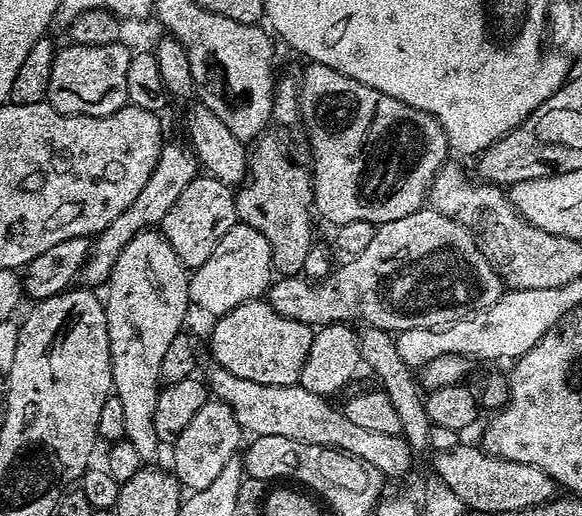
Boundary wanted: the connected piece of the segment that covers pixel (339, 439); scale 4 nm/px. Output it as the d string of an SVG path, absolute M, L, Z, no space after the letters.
M214 367L212 371L210 376L207 376L207 386L210 393L214 396L214 399L229 405L233 409L237 422L244 433L254 437L295 438L297 441L327 445L329 448L340 448L342 452L349 452L353 456L362 456L364 460L371 462L371 466L375 466L375 470L379 470L382 476L386 478L407 475L409 467L413 464L415 452L409 447L402 435L392 436L391 434L379 434L376 430L362 430L360 426L355 426L355 422L351 422L351 418L347 418L340 407L335 408L326 397L313 394L300 384L291 387L267 386L266 383L238 378L219 367Z

